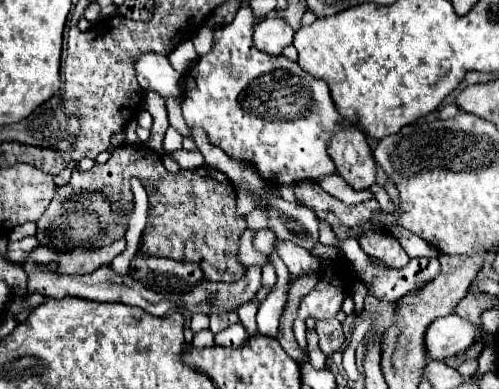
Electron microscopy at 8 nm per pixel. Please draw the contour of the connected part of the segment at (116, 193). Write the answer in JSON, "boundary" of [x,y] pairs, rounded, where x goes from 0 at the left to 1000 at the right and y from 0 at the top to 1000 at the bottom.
{"boundary":[[[244,370],[236,375],[212,422],[188,422],[184,437],[164,442],[164,437],[148,437],[144,458],[132,478],[120,478],[112,488],[112,504],[132,519],[144,514],[152,499],[180,499],[180,494],[200,494],[212,499],[216,514],[224,519],[228,540],[248,540],[248,530],[269,524],[269,499],[261,483],[261,463],[273,458],[281,463],[281,473],[305,478],[309,494],[297,504],[297,576],[289,591],[289,607],[281,617],[281,653],[293,658],[313,658],[313,663],[345,663],[353,674],[393,674],[401,679],[401,689],[409,694],[409,715],[425,720],[425,725],[473,725],[493,704],[493,684],[485,684],[477,674],[477,622],[481,622],[481,602],[497,586],[489,555],[473,550],[473,488],[469,473],[437,437],[421,432],[421,427],[401,427],[397,437],[361,437],[357,447],[341,447],[321,401],[309,401],[309,391],[293,375],[293,370]]]}

